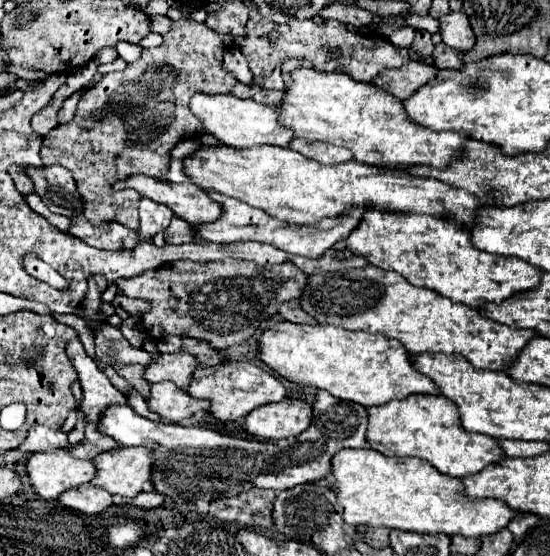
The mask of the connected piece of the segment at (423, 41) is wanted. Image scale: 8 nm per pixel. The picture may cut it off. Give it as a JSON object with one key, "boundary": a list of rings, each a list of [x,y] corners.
{"boundary":[[[418,31],[414,41],[412,41],[412,47],[414,51],[420,55],[420,57],[432,57],[432,49],[434,49],[434,43],[432,43],[432,33],[428,31]]]}

